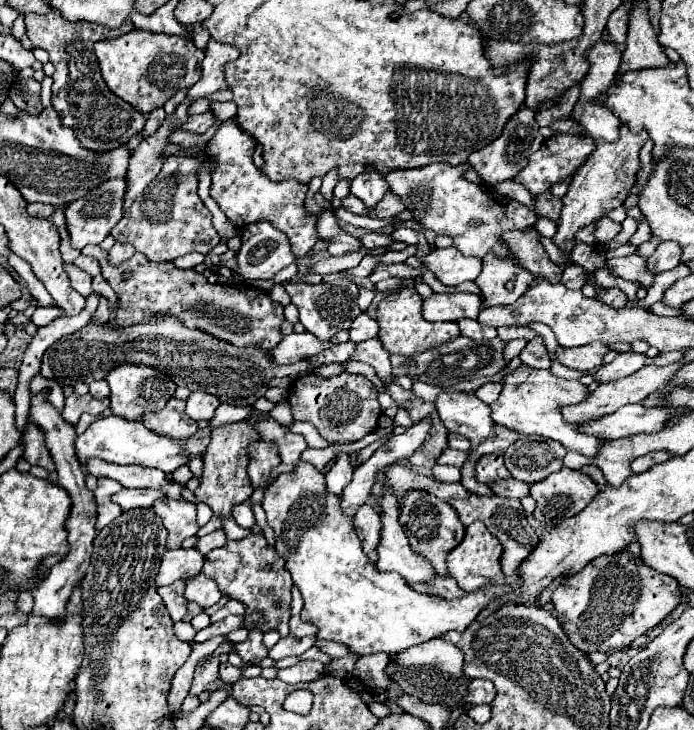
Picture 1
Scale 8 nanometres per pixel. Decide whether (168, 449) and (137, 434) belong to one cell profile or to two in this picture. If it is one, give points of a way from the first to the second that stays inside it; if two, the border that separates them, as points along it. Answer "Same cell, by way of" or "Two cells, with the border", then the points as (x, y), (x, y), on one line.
Same cell, by way of (153, 445)

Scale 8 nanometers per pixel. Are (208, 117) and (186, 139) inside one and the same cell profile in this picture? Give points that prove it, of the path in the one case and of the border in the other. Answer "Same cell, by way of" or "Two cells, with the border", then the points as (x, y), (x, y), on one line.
Two cells, with the border (182, 129), (184, 131), (191, 131), (192, 133), (205, 133), (209, 128), (211, 128), (216, 123)

